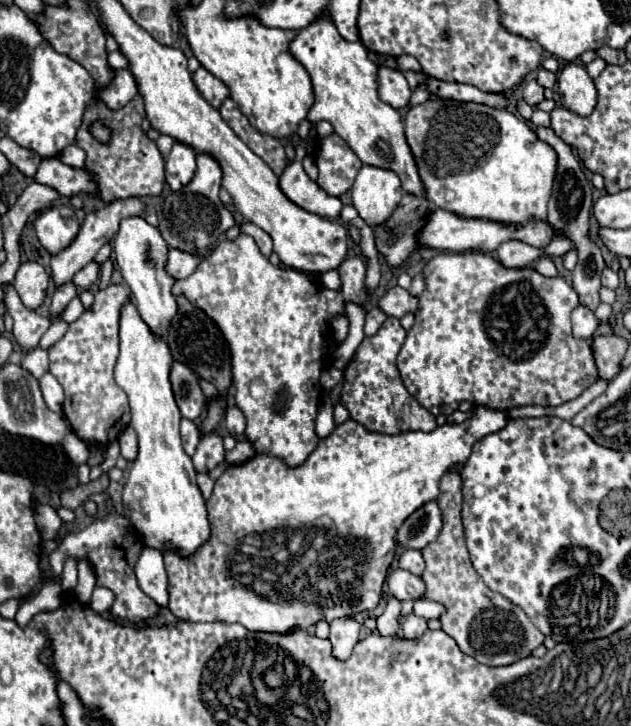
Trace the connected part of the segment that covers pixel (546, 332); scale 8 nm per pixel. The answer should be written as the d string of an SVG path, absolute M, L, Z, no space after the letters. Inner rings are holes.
M439 252L427 262L427 266L423 268L423 276L425 276L425 292L419 296L419 310L415 312L415 324L407 332L407 340L397 356L397 368L399 368L401 380L405 388L409 390L409 394L431 414L449 416L451 412L457 410L457 406L463 400L469 400L475 406L485 406L489 410L509 410L515 406L529 406L529 404L561 406L569 400L575 400L583 390L587 390L599 378L591 344L587 340L577 340L571 334L569 314L575 308L575 290L571 284L565 282L565 278L561 276L545 278L533 268L505 268L499 260L495 260L489 254L481 254L481 252L465 252L465 254Z

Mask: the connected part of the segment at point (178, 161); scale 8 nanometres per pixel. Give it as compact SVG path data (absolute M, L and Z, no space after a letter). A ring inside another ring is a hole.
M181 142L173 144L173 150L165 160L165 180L171 190L179 190L179 188L187 186L187 182L191 180L191 176L195 174L195 168L197 168L195 158L197 158L197 154L193 148L189 148Z

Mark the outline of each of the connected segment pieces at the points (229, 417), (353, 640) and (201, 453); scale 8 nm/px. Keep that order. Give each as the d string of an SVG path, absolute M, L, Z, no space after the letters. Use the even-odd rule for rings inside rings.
M229 406L225 410L225 426L231 436L241 436L245 432L245 416L237 406Z
M349 616L335 618L331 622L329 640L331 640L333 652L335 652L335 656L339 656L339 660L347 660L351 656L351 650L359 640L359 630L361 630L361 624Z
M207 434L205 438L201 438L201 442L197 446L197 452L193 456L193 464L195 464L197 472L209 472L217 464L221 464L223 458L225 458L225 450L223 450L221 436Z

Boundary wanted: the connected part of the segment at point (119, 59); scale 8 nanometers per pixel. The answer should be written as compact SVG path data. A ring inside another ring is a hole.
M119 50L107 54L107 64L109 64L109 68L113 68L113 70L119 70L119 68L127 68L127 66L129 66L127 58L125 58Z

